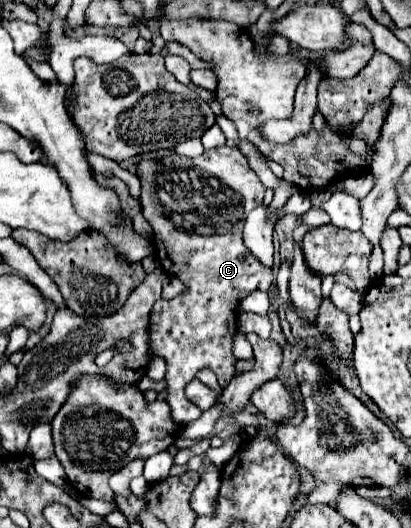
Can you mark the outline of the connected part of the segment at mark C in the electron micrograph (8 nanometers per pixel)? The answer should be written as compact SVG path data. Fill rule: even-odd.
M225 145L206 150L191 160L190 169L203 173L191 173L187 185L183 183L183 173L171 173L175 175L171 183L151 181L151 159L141 161L137 171L141 179L143 217L153 227L157 259L165 273L177 275L189 287L185 295L171 301L157 301L149 317L149 345L155 355L167 361L165 403L171 407L171 419L177 427L191 423L202 414L183 393L185 385L201 369L213 369L221 387L231 381L235 373L231 339L237 331L237 307L251 291L269 289L275 279L273 269L259 263L243 243L245 219L251 209L263 203L265 195L265 187L247 159L236 147ZM209 176L217 178L215 187L207 179ZM239 195L242 203L235 203Z

